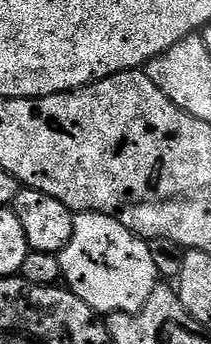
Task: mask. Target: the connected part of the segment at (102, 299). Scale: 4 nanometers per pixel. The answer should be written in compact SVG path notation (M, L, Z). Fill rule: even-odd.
M75 213L72 238L58 259L65 287L103 316L135 314L160 284L149 241L103 213Z

